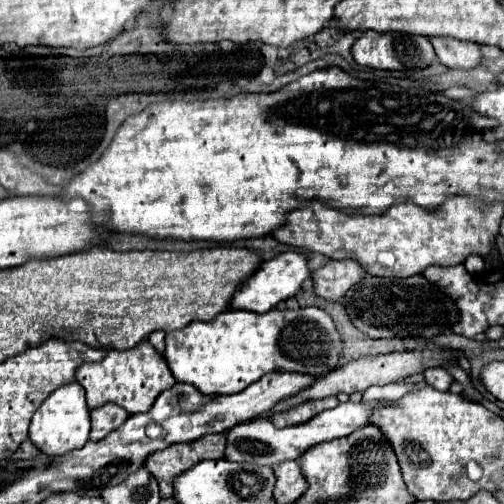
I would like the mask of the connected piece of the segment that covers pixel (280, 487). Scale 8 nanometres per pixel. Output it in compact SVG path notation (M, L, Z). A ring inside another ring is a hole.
M283 461L275 467L275 501L277 503L293 503L307 491L307 481L303 479L303 473L299 469L297 461Z

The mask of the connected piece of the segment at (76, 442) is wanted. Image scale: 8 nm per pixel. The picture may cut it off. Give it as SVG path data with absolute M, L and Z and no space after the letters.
M73 381L67 387L59 387L53 391L41 407L35 411L31 425L29 425L29 441L39 447L41 453L45 455L63 455L67 451L79 449L89 441L89 407L85 403L85 391L83 387Z

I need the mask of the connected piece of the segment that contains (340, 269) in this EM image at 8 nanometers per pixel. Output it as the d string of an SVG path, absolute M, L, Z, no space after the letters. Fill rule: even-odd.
M329 261L321 269L313 271L313 291L323 299L341 301L343 295L363 277L363 267L357 261Z

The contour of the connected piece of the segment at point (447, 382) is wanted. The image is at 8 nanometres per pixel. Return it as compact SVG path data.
M433 367L433 369L425 371L425 381L427 381L427 385L431 385L437 391L449 391L453 377L443 367Z

